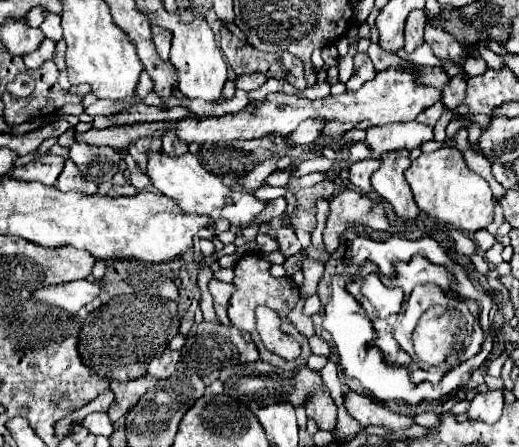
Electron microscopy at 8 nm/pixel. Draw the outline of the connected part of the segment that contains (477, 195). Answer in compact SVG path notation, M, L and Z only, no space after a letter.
M441 147L427 155L421 153L405 171L405 177L413 189L415 203L423 213L469 235L479 229L485 229L493 221L495 199L491 195L491 189L483 177L479 177L467 167L459 149Z

